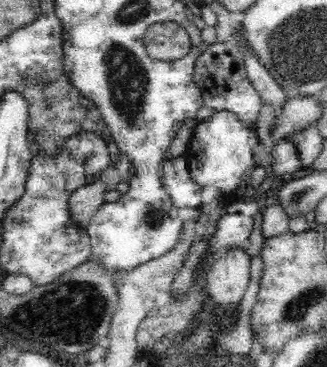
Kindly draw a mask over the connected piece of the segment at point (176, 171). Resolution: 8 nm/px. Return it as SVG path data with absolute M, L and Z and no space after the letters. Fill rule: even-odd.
M183 156L165 159L162 163L160 178L163 188L175 207L195 208L202 204L202 186L191 179L187 162Z

